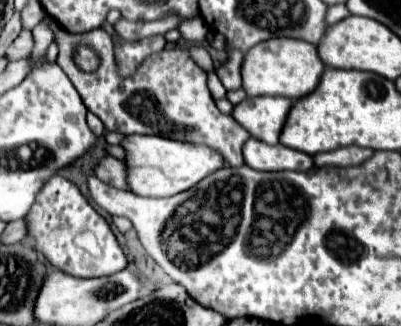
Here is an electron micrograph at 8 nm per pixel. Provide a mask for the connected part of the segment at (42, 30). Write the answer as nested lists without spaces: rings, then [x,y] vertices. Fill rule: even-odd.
[[[39,22],[39,24],[33,28],[33,38],[35,38],[35,48],[33,48],[31,58],[37,60],[37,58],[47,50],[47,46],[53,42],[53,38],[55,38],[53,28],[49,26],[49,22]]]

